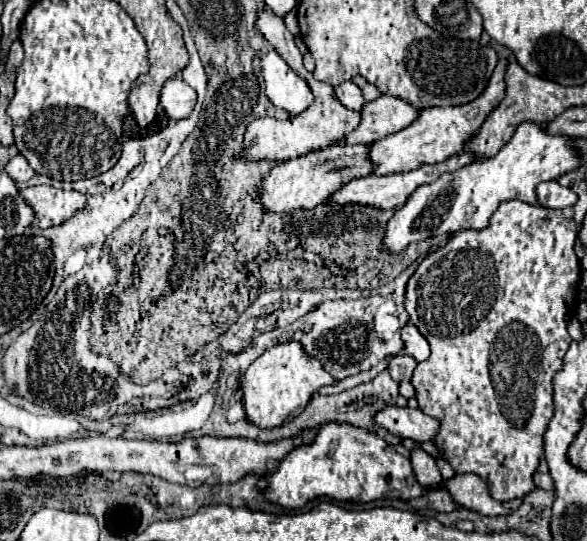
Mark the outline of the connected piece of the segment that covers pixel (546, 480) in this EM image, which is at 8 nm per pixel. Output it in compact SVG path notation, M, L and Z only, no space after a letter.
M535 472L533 482L535 482L535 486L541 486L543 490L549 490L549 492L553 492L553 488L555 488L555 482L549 472Z

